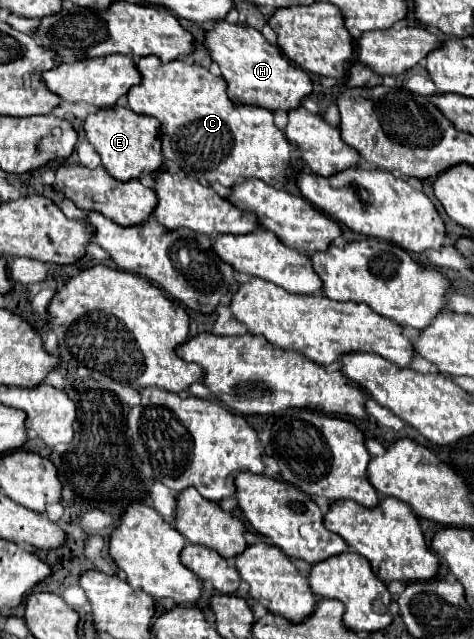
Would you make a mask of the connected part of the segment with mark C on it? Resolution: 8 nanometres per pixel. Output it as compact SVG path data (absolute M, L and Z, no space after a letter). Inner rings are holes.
M155 57L135 59L135 65L143 77L143 83L127 93L129 109L139 115L155 117L161 123L163 157L175 161L187 177L203 181L207 185L221 183L223 187L233 187L239 179L261 179L269 185L273 185L275 181L287 181L285 169L291 165L291 153L297 147L289 143L285 133L275 127L271 111L261 107L233 105L227 97L225 79L215 77L209 69L203 69L201 65L189 65L185 61L161 63Z

